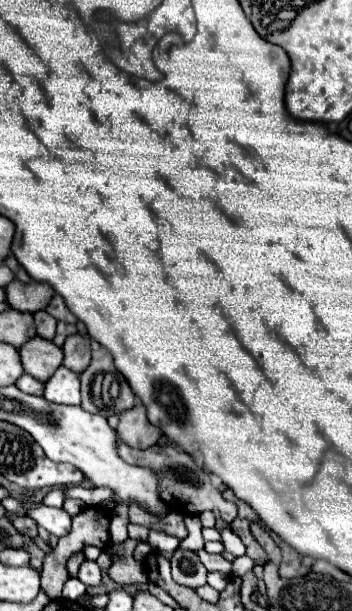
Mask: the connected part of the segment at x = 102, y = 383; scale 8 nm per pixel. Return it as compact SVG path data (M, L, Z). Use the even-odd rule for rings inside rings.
M112 356L94 358L80 374L82 380L82 408L92 414L112 416L134 408L136 396L126 378L116 370Z

